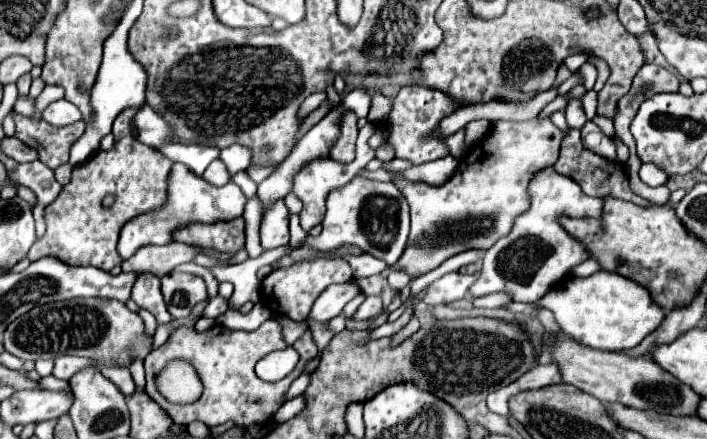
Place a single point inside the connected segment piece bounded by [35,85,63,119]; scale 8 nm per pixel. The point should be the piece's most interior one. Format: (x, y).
(50, 94)

